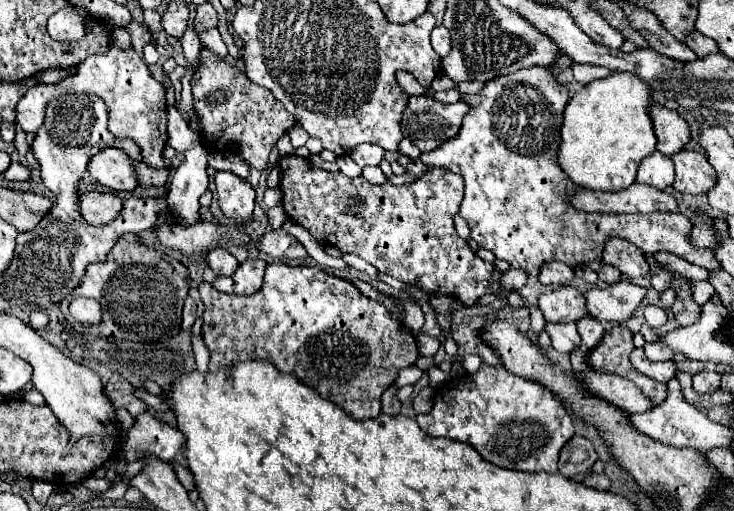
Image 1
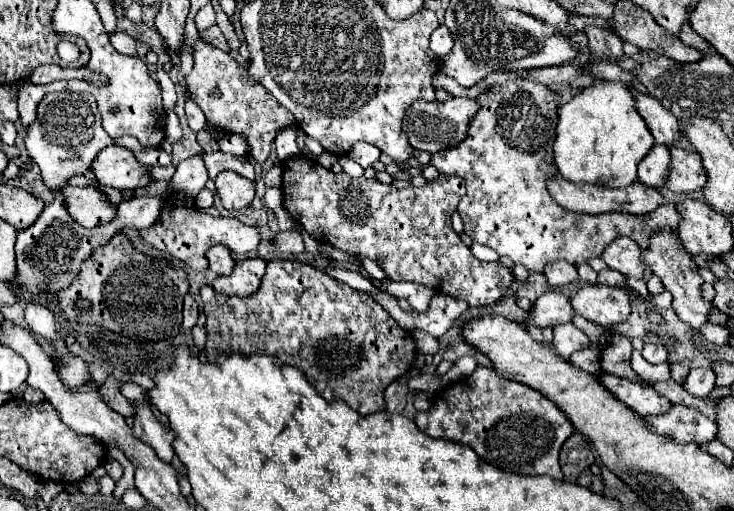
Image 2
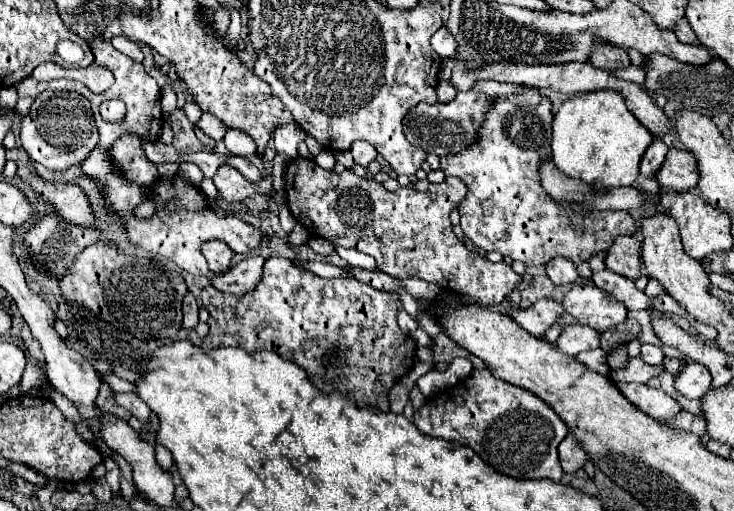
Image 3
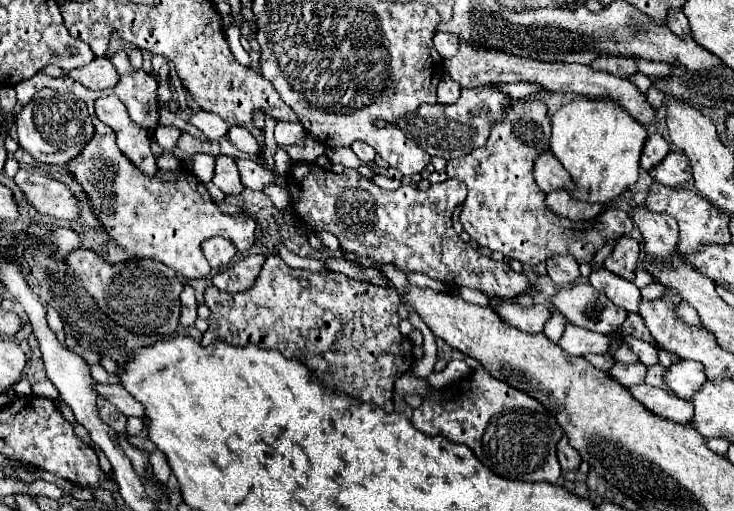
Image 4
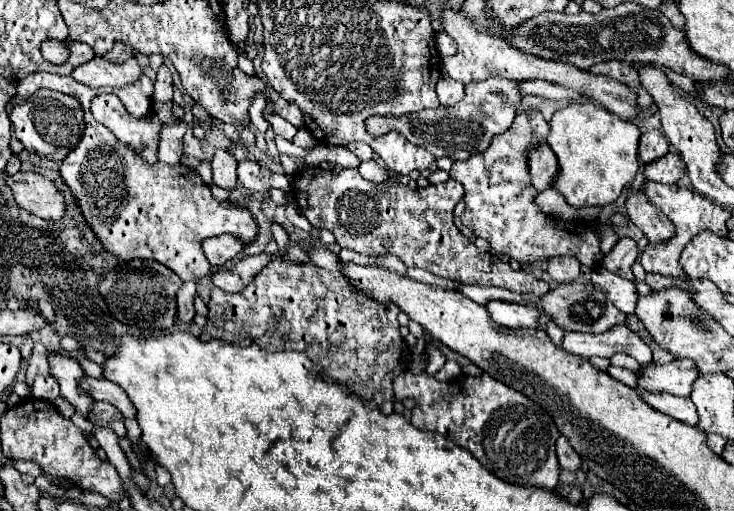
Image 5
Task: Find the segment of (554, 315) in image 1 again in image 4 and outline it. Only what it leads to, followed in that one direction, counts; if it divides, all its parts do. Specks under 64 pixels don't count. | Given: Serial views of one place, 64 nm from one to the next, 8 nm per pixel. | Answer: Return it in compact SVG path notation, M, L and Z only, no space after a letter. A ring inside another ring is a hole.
M502 302L502 304L496 304L494 310L500 314L502 320L506 320L508 324L528 334L540 334L548 318L552 316L552 310L546 304L534 304L530 308L522 308L518 304Z

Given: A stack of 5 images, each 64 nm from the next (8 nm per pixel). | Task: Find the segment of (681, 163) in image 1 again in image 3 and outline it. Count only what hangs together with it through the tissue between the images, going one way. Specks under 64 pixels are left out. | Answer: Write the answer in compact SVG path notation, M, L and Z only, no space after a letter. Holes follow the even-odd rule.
M670 148L664 166L656 174L656 180L666 190L674 190L674 192L694 190L700 180L696 172L696 158L688 150Z

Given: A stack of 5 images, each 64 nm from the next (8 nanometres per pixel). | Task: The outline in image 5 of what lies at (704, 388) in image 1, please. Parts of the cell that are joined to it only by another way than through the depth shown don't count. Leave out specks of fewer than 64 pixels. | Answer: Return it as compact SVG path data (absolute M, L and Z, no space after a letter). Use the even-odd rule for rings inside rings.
M690 358L674 360L670 364L650 364L640 368L638 386L652 392L672 392L674 396L688 398L692 384L698 380L700 370Z

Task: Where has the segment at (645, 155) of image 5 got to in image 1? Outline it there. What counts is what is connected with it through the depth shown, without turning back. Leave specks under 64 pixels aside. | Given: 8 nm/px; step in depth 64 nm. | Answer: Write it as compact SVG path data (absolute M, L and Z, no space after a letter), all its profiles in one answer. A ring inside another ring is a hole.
M654 152L652 156L644 158L640 168L638 168L636 182L654 186L658 190L670 188L672 182L674 182L674 164L672 164L672 160L664 154L660 154L660 152Z

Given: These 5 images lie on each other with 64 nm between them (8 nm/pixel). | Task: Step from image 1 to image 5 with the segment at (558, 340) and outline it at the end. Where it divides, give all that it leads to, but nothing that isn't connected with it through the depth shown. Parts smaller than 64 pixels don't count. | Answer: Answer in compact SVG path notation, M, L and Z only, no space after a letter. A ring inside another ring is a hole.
M624 324L602 332L602 334L584 334L584 332L566 332L562 340L562 348L570 354L592 358L604 356L610 358L616 352L626 352L634 356L640 364L652 362L652 350L646 342L640 340L638 334L628 330Z

